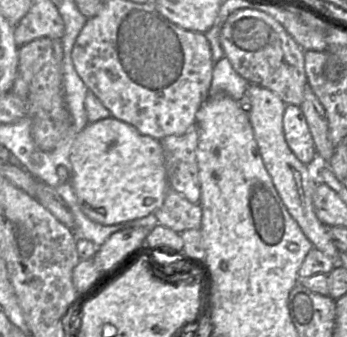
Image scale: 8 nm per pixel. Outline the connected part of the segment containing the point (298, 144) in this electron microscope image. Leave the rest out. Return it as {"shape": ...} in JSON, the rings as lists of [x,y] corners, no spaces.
{"shape":[[[286,104],[283,115],[285,141],[293,154],[306,166],[317,156],[314,141],[300,106]]]}

